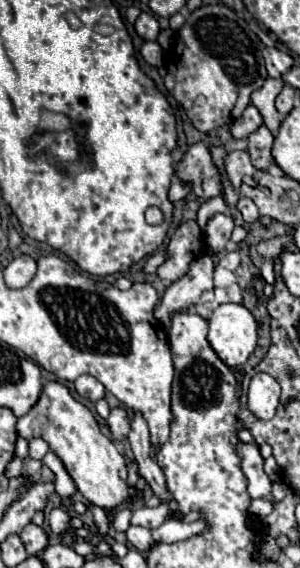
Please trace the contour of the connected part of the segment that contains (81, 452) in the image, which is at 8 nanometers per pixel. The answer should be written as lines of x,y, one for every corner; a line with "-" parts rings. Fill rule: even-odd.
49,381
43,387
37,405
17,421
17,433
25,439
35,437
33,421
39,417
45,417
45,425
43,429
37,431
37,437
49,443
51,451
63,461
67,473
71,475
77,489
89,503
111,511
121,505
131,505
141,497
141,491
127,483
127,465
123,455
117,451
117,445
101,433
91,411
79,401
75,401
65,385
57,381

